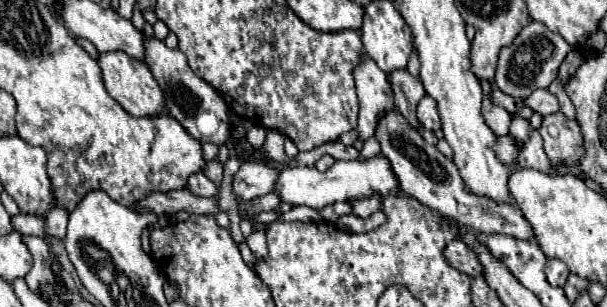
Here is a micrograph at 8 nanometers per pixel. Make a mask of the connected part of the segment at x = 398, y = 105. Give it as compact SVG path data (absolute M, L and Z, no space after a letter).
M398 69L398 71L392 71L388 75L388 83L390 83L390 97L394 101L394 109L418 133L424 133L424 127L420 125L420 121L416 117L416 107L418 107L420 99L426 95L420 79L418 77L412 77L406 69Z

